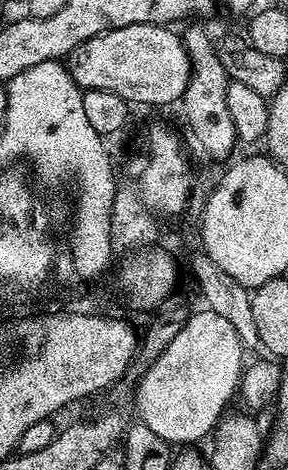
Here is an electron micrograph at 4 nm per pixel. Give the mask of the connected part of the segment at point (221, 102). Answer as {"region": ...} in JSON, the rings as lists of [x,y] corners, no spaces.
{"region":[[[191,24],[187,31],[182,31],[183,47],[191,61],[191,75],[189,84],[185,88],[181,99],[183,114],[187,117],[187,126],[195,137],[195,142],[211,158],[230,159],[237,147],[233,120],[229,117],[229,103],[225,101],[225,92],[229,77],[227,69],[218,59],[216,41],[211,40],[203,24]]]}

